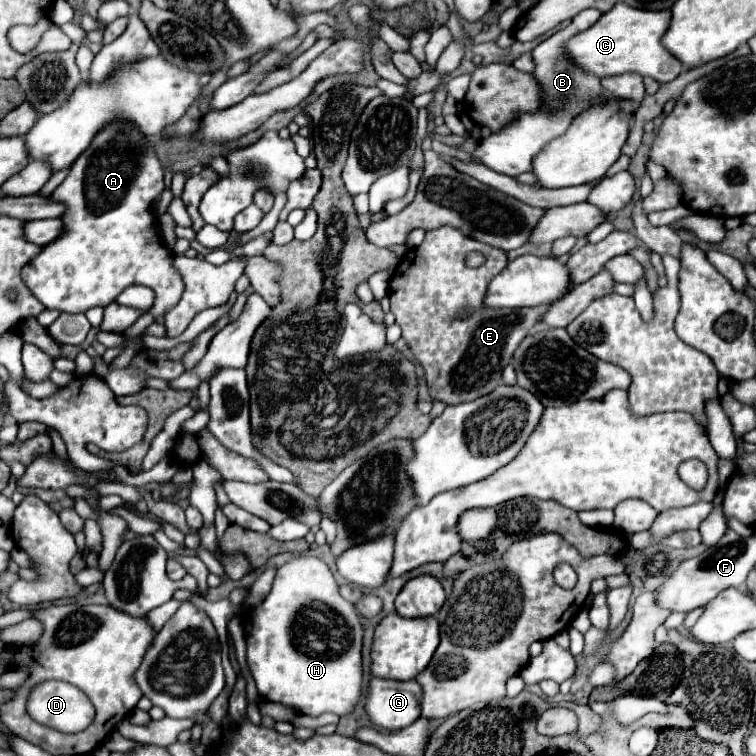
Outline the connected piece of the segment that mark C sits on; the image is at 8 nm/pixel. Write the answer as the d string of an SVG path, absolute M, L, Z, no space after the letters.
M616 4L610 12L602 14L594 26L570 38L568 52L580 68L600 78L638 72L640 76L652 76L658 82L672 82L680 72L684 72L684 64L676 60L662 44L662 36L670 26L670 18L670 10L652 12Z

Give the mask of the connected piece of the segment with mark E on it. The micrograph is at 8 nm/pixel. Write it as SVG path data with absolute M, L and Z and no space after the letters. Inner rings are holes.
M442 226L426 232L424 242L418 248L410 248L400 264L392 272L390 280L390 304L396 316L396 324L402 328L402 338L420 360L426 382L430 388L430 396L434 400L442 400L446 404L460 404L476 400L484 394L490 394L502 382L502 370L512 358L516 346L524 340L528 330L540 320L540 316L548 310L548 304L540 308L488 308L484 306L484 296L490 280L504 270L508 264L506 252L500 248L492 248L488 244L466 238L460 230L452 226ZM478 250L486 254L486 262L480 268L468 268L464 258L468 252Z

